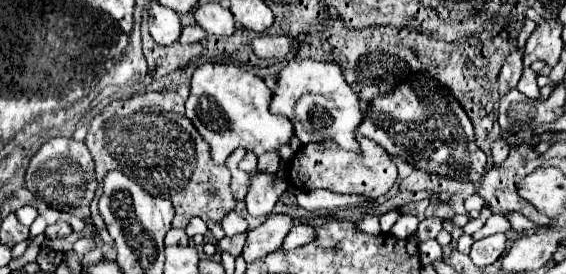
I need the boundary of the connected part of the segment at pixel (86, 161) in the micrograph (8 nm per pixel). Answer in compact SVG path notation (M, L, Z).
M48 139L28 165L26 187L36 195L36 199L48 203L54 209L76 215L80 219L90 219L90 203L96 195L98 183L94 173L94 159L88 147L74 139Z

